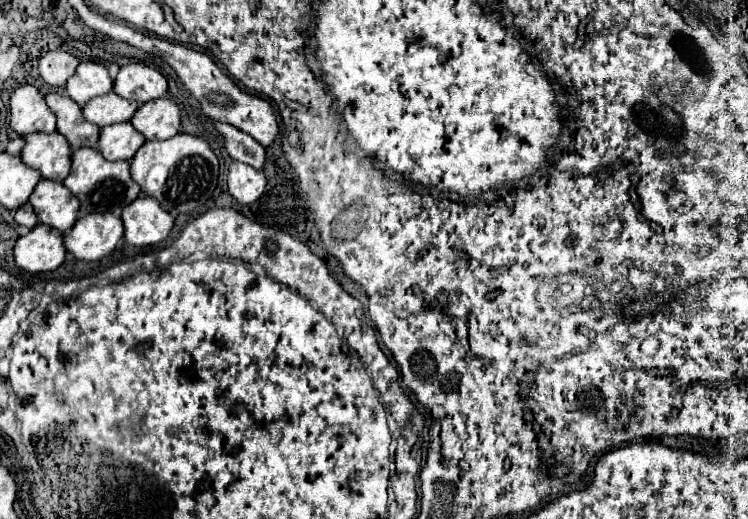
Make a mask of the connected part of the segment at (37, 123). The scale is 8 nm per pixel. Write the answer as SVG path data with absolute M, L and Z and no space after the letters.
M20 86L10 96L10 126L20 136L32 132L54 132L56 116L34 86Z

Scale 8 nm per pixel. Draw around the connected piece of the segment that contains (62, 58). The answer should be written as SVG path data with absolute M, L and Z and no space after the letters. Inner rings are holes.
M56 50L56 52L48 52L44 58L40 58L38 72L46 84L64 86L66 80L74 74L76 66L78 66L76 56Z

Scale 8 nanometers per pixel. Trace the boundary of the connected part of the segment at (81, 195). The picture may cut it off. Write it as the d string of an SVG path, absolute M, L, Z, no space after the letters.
M80 148L72 152L70 160L70 174L62 182L78 200L80 200L80 214L90 212L112 212L120 216L122 208L128 206L132 200L138 198L140 186L130 178L128 162L108 162L102 158L102 154L94 148Z

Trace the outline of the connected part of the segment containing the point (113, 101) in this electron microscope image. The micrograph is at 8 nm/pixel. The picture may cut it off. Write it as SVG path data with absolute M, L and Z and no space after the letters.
M108 92L100 98L92 98L90 102L86 102L82 106L82 116L96 124L98 128L110 126L110 124L118 124L118 122L128 122L132 118L132 114L136 112L138 102L134 100L124 100L120 96L116 96L114 92Z

